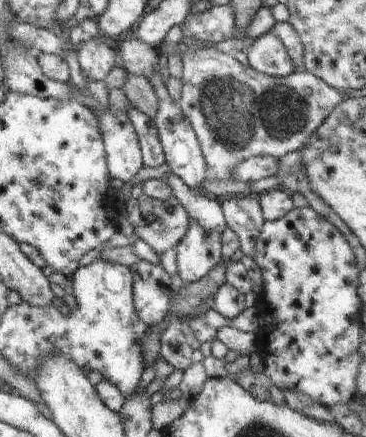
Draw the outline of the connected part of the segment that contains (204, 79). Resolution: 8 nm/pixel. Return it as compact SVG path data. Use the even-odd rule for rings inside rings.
M157 43L154 46L159 53L171 57L173 53L179 53L183 63L183 73L181 77L182 91L179 105L181 111L193 127L193 132L197 137L205 164L207 165L206 178L217 179L217 181L235 181L235 167L249 157L266 156L280 160L281 157L298 151L307 145L309 137L317 127L321 125L323 119L340 105L343 101L343 93L333 89L327 81L323 81L305 69L297 69L287 77L270 77L257 72L251 67L243 65L235 57L235 54L223 54L214 47L197 49L195 51L187 49L181 43Z

